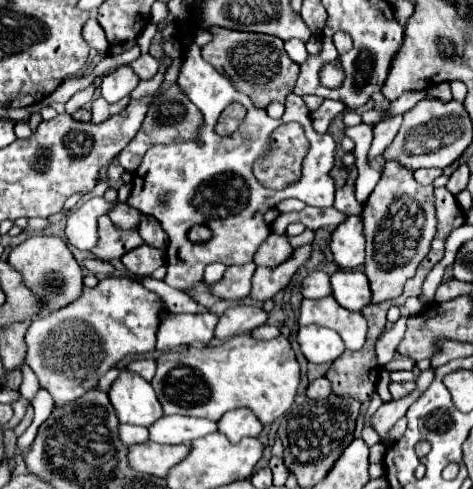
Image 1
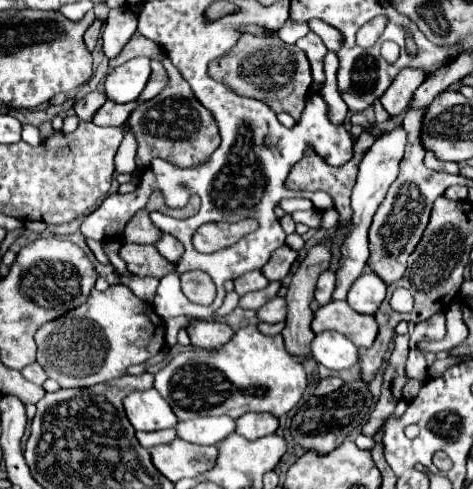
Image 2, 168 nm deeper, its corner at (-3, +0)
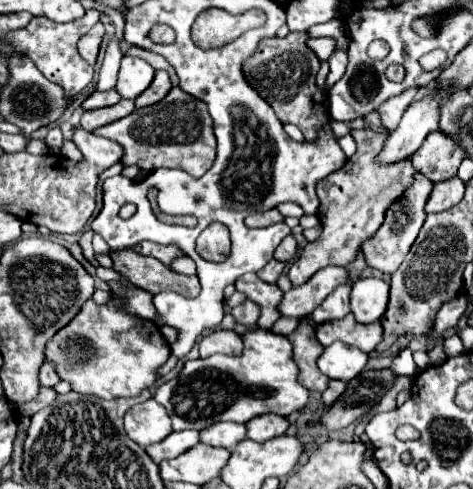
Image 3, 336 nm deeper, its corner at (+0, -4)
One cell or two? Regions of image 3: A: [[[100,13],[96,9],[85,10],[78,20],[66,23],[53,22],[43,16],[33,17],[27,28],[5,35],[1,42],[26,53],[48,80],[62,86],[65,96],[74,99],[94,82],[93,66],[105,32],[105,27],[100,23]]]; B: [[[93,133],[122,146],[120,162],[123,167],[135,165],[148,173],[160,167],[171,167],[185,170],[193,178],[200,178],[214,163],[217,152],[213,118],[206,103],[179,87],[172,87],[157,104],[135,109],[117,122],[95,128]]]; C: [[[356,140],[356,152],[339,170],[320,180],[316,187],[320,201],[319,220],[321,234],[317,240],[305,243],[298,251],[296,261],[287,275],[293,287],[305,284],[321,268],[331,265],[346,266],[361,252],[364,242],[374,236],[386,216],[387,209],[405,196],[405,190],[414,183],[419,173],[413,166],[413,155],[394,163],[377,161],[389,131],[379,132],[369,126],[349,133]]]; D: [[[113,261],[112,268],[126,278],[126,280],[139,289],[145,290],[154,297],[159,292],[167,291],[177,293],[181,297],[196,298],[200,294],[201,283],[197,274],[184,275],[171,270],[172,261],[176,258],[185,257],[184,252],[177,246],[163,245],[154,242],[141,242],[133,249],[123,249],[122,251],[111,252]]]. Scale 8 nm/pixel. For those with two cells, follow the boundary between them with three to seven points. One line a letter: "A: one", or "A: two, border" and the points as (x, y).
A: two, border (99, 23), (96, 23), (76, 45), (78, 52), (92, 67)
B: one
C: one
D: two, border (133, 248), (142, 254), (156, 257), (170, 268)

